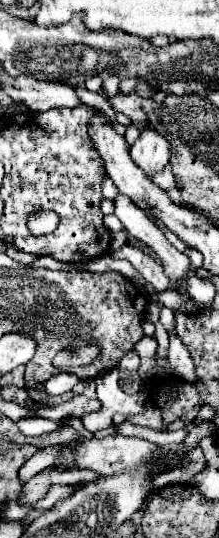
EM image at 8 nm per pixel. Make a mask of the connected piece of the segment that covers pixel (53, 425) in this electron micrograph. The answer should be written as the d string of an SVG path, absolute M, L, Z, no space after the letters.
M32 417L32 419L18 421L18 429L24 435L42 435L42 433L50 433L50 431L60 429L60 423L50 421L50 419L42 419L42 417Z

